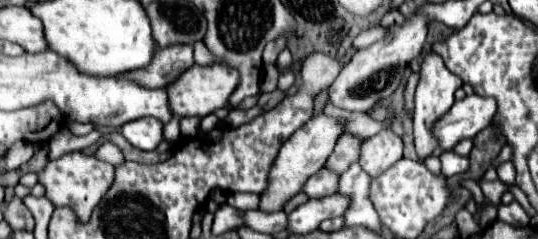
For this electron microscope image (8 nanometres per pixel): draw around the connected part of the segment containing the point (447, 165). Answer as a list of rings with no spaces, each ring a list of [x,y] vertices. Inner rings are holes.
[[[445,152],[439,156],[441,158],[441,168],[445,172],[445,176],[455,176],[455,174],[463,174],[469,168],[469,158],[461,158],[453,152]]]

